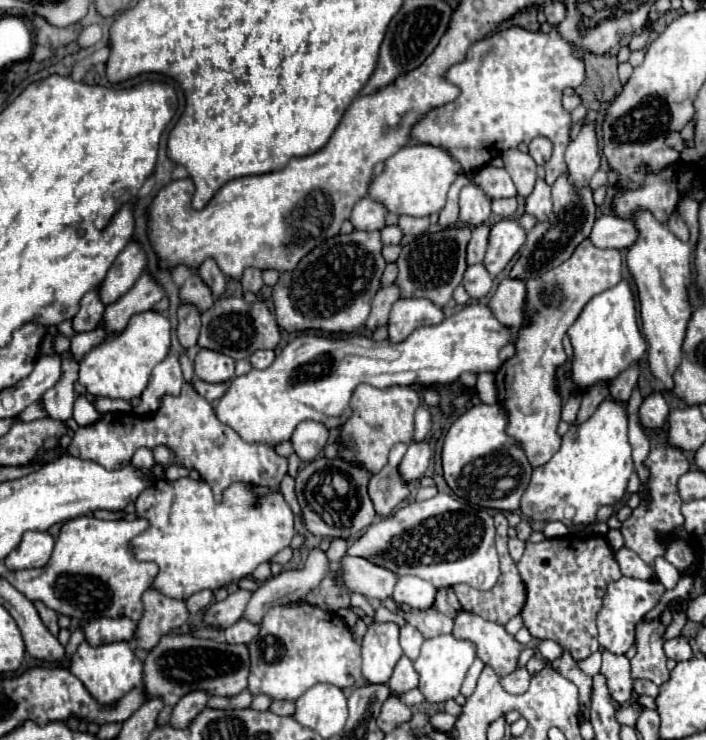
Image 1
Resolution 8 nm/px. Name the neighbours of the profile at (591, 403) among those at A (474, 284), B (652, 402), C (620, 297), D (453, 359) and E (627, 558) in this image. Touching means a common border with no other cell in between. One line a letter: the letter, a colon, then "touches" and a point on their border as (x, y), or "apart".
A: apart
B: apart
C: touches (595, 384)
D: apart
E: apart

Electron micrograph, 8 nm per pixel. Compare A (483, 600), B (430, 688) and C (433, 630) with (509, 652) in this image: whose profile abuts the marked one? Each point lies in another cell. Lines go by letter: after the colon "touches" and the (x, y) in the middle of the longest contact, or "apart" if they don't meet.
A: touches (484, 618)
B: touches (468, 640)
C: touches (453, 625)

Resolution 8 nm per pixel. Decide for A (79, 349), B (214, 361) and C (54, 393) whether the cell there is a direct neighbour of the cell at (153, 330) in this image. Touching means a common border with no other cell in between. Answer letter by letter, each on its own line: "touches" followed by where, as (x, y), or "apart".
A: touches (92, 348)
B: apart
C: touches (78, 371)

